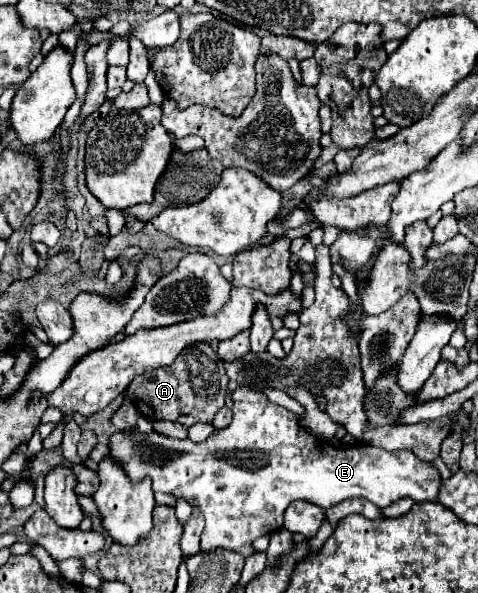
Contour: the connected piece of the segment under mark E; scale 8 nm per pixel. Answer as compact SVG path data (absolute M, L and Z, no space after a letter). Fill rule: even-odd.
M238 387L232 393L234 399L234 419L228 427L214 431L206 441L194 443L192 439L172 439L156 431L120 431L110 437L108 457L120 463L128 479L142 481L144 477L152 479L152 491L170 493L176 499L184 499L192 509L200 511L206 525L202 531L200 547L210 551L216 547L232 549L244 557L252 555L252 541L278 531L284 523L284 511L292 501L306 499L324 509L330 509L346 499L362 497L372 501L376 507L384 509L390 503L410 497L416 503L434 501L440 487L440 475L430 465L420 461L412 451L384 451L366 443L356 443L352 447L334 447L324 439L310 435L300 427L300 417L288 409L274 405L260 389Z

